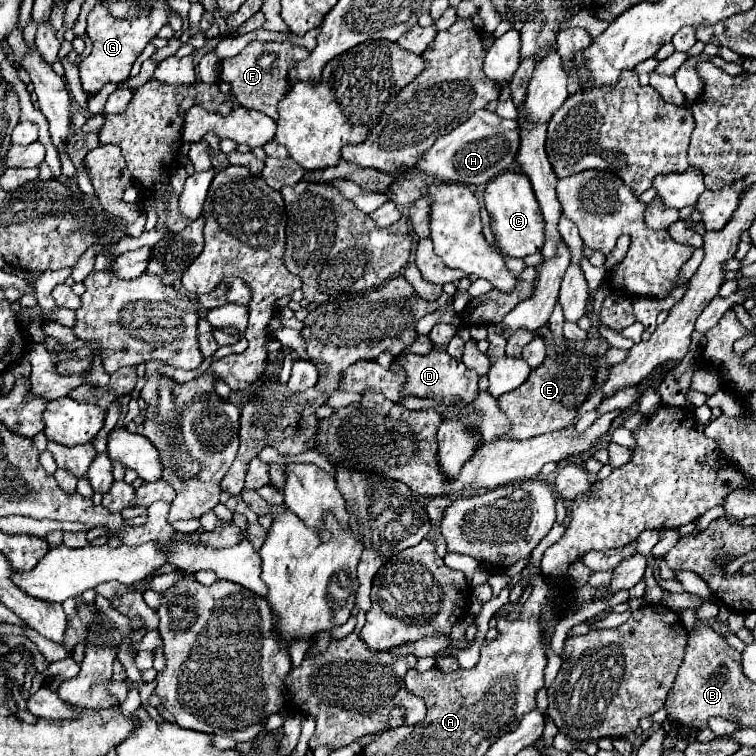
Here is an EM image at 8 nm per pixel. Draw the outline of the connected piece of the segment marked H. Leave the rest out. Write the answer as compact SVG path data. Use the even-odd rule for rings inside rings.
M478 110L470 120L454 128L450 134L440 136L436 144L420 158L416 172L426 172L444 182L462 184L486 184L500 172L508 170L516 162L516 152L520 148L520 130L516 120L504 120L494 112Z

